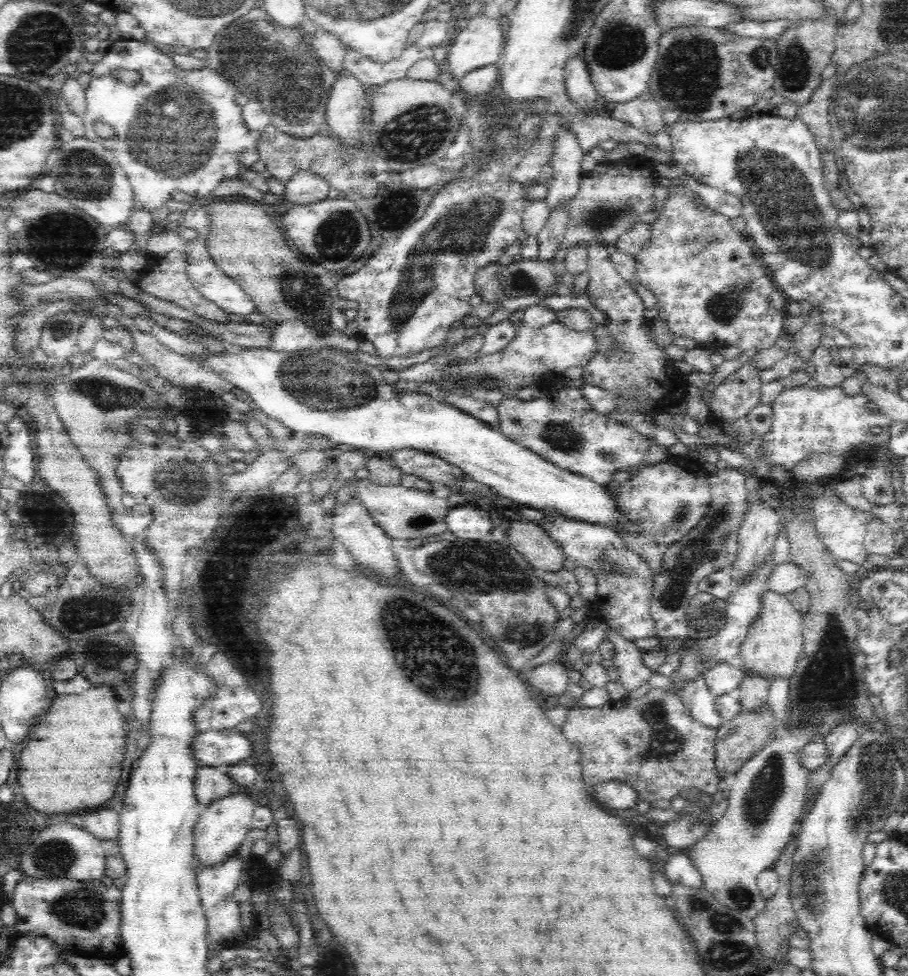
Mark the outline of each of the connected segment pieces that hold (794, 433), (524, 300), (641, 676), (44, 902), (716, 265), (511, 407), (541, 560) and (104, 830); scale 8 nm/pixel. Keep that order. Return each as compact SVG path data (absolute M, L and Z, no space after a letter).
M807 386L804 387L798 387L798 388L788 388L781 391L777 397L774 399L774 401L770 404L772 409L772 417L771 417L771 426L764 432L764 436L759 436L754 434L753 438L749 441L752 442L752 440L761 440L762 444L760 447L760 459L764 464L767 464L770 469L771 478L772 473L776 468L780 468L783 471L791 472L800 464L803 460L807 460L810 457L812 457L814 454L826 454L829 457L836 457L841 458L844 460L844 466L842 468L842 473L849 472L852 470L853 466L857 463L862 463L866 466L866 468L871 466L871 460L869 460L870 455L874 455L875 447L879 447L881 445L885 445L889 443L889 426L892 422L890 420L887 420L882 413L878 413L877 415L874 415L873 413L870 413L870 410L868 410L868 403L870 402L868 396L866 396L864 393L859 393L856 395L848 395L842 387L840 388L824 388L824 386L820 386L820 388L808 388Z
M650 163L645 166L635 164L633 167L635 168L631 168L631 165L627 164L608 164L604 174L595 177L591 174L584 175L576 198L568 206L569 218L564 239L558 247L556 256L551 260L552 271L554 271L554 277L556 277L556 283L558 283L557 292L507 298L489 317L483 319L484 326L490 327L497 322L502 322L508 319L513 312L524 311L533 305L542 305L542 302L550 296L564 294L566 291L562 278L566 274L565 260L567 252L570 252L572 247L582 246L588 248L592 241L602 243L606 247L614 245L626 232L630 232L636 224L641 222L641 217L644 214L656 210L655 203L657 200L654 196L656 172L654 164Z
M607 629L607 640L614 645L614 667L620 671L620 684L627 690L638 690L647 684L653 674L641 660L644 654L637 646Z
M24 877L15 888L12 903L18 919L13 931L20 931L24 935L46 937L60 946L60 950L68 951L76 956L116 960L124 955L124 944L121 939L121 890L114 885L105 886L100 880L78 881L67 878Z
M683 186L670 189L670 200L663 207L658 220L652 224L652 241L635 256L636 276L641 284L654 293L658 301L658 317L669 324L675 336L694 338L700 348L713 346L718 350L726 344L744 351L748 348L770 348L775 340L785 336L783 331L787 313L771 309L769 296L775 286L760 256L744 233L732 229L731 221L726 216L721 216L708 206L696 207L693 194Z
M578 388L555 389L531 401L505 398L496 410L496 428L510 441L596 484L609 484L618 470L640 469L651 446L651 442L636 430L594 411Z
M532 521L507 522L506 544L518 551L530 566L541 571L556 572L562 569L565 560L558 547L541 524Z
M114 809L98 810L84 816L66 816L66 822L86 829L101 842L117 840L119 835L118 813Z

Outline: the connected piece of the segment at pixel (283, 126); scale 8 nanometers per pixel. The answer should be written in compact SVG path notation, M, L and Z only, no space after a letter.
M252 10L216 35L206 67L221 72L248 100L261 102L276 130L307 139L324 123L329 94L322 88L322 72L328 70L316 58L308 42L310 35L302 30L286 30L263 10Z

